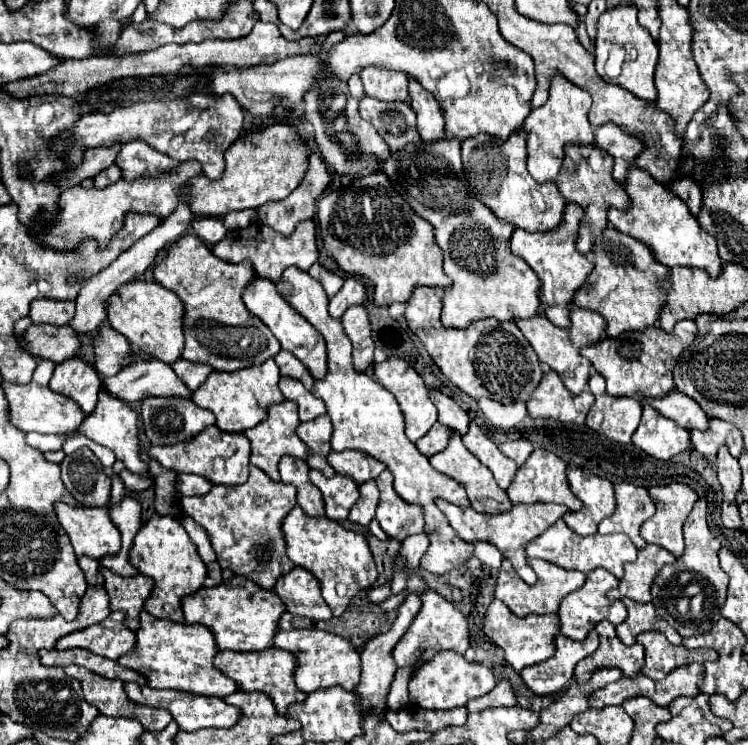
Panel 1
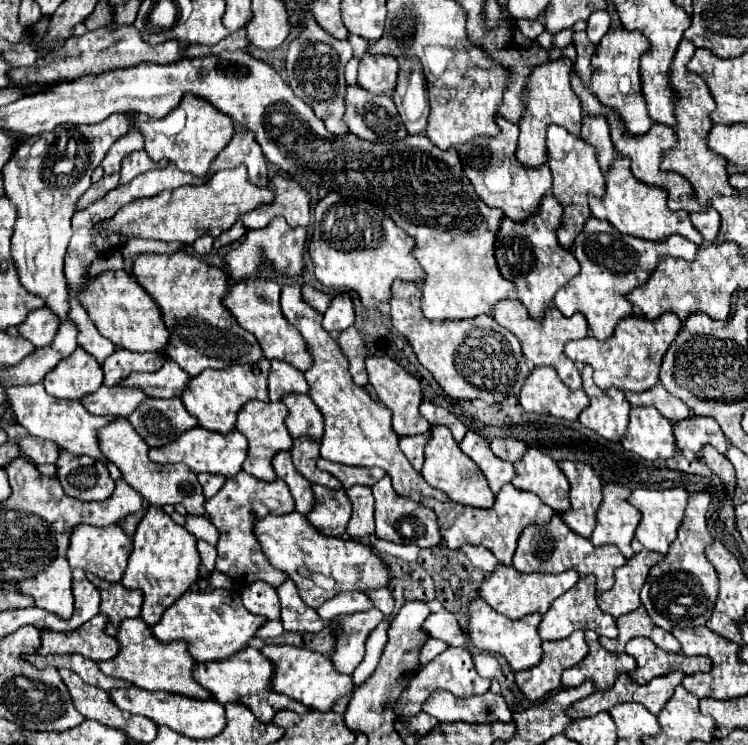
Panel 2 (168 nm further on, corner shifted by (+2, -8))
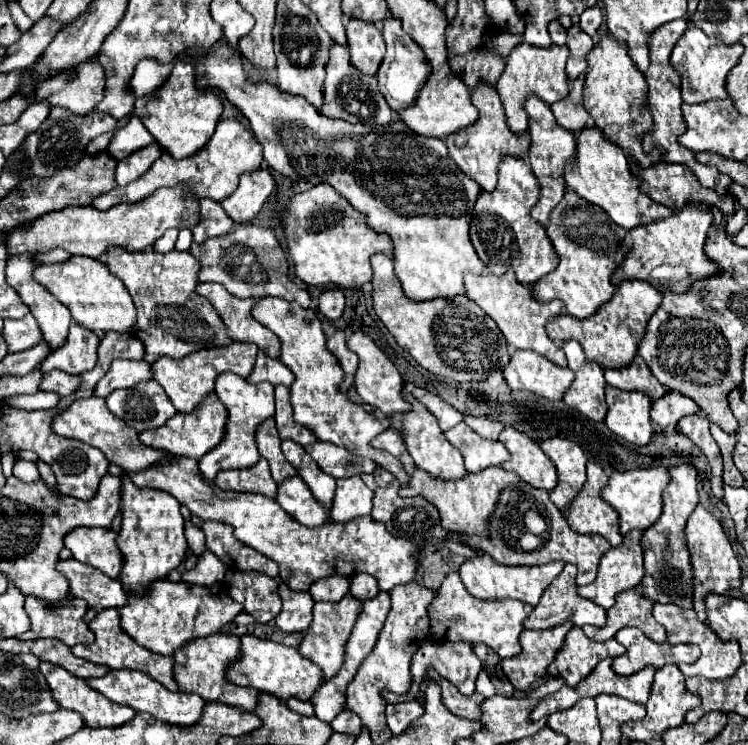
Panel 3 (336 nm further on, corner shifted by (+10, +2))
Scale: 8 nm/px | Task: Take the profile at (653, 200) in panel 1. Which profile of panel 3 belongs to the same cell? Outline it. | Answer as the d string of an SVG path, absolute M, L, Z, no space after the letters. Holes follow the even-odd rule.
M587 128L585 132L579 134L577 152L579 152L577 162L573 166L567 166L567 172L565 172L567 186L573 192L577 192L581 198L603 208L613 218L613 222L619 224L621 228L631 230L641 224L657 222L657 220L663 220L675 214L675 208L657 204L655 200L651 200L647 194L639 190L641 178L637 178L629 170L627 156L617 144L605 138L605 134L599 128Z

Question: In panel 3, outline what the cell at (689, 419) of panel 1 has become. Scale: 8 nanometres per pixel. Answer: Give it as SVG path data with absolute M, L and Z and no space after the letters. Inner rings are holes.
M637 358L633 366L621 368L621 370L605 370L605 380L609 386L615 386L619 390L637 390L647 394L651 400L659 400L667 394L667 390L655 380L649 366Z

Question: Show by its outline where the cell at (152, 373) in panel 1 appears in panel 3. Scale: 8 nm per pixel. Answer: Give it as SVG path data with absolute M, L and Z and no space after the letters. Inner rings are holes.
M49 372L49 376L41 380L41 390L55 392L59 396L71 396L79 390L79 384L81 384L79 376L69 376L65 372Z

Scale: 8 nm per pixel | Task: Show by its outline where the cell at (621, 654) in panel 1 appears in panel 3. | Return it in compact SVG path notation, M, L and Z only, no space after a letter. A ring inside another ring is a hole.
M573 626L565 640L565 648L561 648L561 654L549 664L549 676L561 676L569 686L577 686L603 658L617 658L621 654L625 654L625 646L617 640L595 642L589 640L579 626Z

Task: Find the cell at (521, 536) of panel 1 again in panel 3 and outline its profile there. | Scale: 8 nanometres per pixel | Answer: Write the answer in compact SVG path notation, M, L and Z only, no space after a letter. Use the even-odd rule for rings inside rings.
M501 466L487 468L485 472L479 472L477 476L467 474L465 480L433 480L427 472L415 470L411 484L407 488L401 488L401 496L421 496L429 500L441 516L441 526L451 534L469 534L469 536L489 536L489 518L493 516L493 510L499 504L501 492L511 486L519 486L523 480L515 472L507 472Z

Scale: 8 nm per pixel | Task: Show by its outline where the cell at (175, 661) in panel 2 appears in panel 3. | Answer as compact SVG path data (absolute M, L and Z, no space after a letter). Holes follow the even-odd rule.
M107 608L105 612L99 612L91 622L89 628L95 634L95 642L93 644L81 644L81 646L73 646L71 652L83 660L95 662L95 664L105 664L111 670L115 668L129 668L129 670L141 670L145 674L149 674L151 678L159 680L165 688L169 690L179 690L177 680L173 678L173 656L163 656L163 654L155 654L149 652L147 648L141 648L129 634L123 632L121 628L121 616L117 608Z

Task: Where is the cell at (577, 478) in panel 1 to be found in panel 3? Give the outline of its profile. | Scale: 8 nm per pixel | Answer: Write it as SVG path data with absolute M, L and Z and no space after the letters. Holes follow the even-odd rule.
M563 438L543 440L541 448L553 460L559 474L559 484L553 492L549 492L549 496L557 504L559 510L567 512L575 496L585 486L587 456L577 444Z

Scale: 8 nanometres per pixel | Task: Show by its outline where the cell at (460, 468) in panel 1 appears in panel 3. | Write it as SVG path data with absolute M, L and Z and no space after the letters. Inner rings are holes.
M405 392L405 400L411 404L411 412L401 414L401 416L391 416L391 424L399 432L403 432L403 440L405 440L407 450L413 456L417 468L421 468L421 470L429 472L433 478L441 478L441 480L465 478L467 470L463 464L463 456L461 456L461 452L457 452L457 448L453 448L453 444L449 444L449 440L445 440L443 430L439 428L435 416L423 404L417 404L417 400L413 400L413 396L409 392Z

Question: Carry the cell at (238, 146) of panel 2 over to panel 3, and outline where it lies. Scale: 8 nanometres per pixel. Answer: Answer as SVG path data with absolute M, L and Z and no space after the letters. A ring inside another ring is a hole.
M221 120L215 128L213 140L209 140L209 144L205 148L201 148L201 152L197 152L197 156L191 156L189 160L173 160L173 156L163 152L161 158L151 164L149 172L145 172L141 178L129 182L123 188L113 188L109 192L103 192L101 196L97 196L91 202L91 206L97 210L109 210L111 206L121 204L121 202L139 202L145 196L151 196L157 188L175 186L179 182L185 182L197 198L211 198L215 202L219 202L219 200L223 200L223 196L229 196L237 188L239 178L243 174L259 170L261 160L263 160L261 144L257 144L257 140L253 140L253 134L237 120Z

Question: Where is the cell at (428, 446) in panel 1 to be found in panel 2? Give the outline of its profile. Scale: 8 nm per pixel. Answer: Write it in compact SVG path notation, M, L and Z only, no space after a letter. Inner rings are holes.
M417 434L417 436L405 436L399 438L399 448L401 452L407 456L407 460L411 462L411 466L421 472L423 466L423 448L429 440L429 434Z

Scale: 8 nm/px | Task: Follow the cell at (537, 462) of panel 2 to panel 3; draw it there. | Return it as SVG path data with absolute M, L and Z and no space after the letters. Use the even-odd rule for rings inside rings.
M505 428L499 436L499 442L511 454L511 460L503 464L505 470L519 474L527 484L533 484L535 488L553 490L557 486L555 464L545 456L535 440L517 432L515 428Z

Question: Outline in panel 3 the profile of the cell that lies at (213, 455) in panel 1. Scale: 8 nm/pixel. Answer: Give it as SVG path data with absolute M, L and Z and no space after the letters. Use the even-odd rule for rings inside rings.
M213 394L213 396L207 396L207 400L191 414L175 414L161 428L141 432L139 440L141 440L141 444L145 444L149 448L157 448L157 450L161 448L161 450L171 452L173 456L189 456L189 458L199 460L207 452L211 452L217 444L221 444L221 440L225 436L225 426L227 426L227 410L219 402L219 398Z

